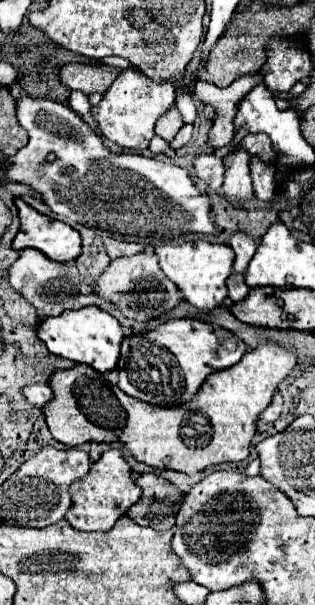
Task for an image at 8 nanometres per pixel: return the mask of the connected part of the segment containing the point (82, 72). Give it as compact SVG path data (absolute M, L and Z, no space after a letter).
M69 63L61 67L61 83L71 91L81 91L85 95L105 93L109 85L119 77L121 69L109 65L85 65L85 63Z

